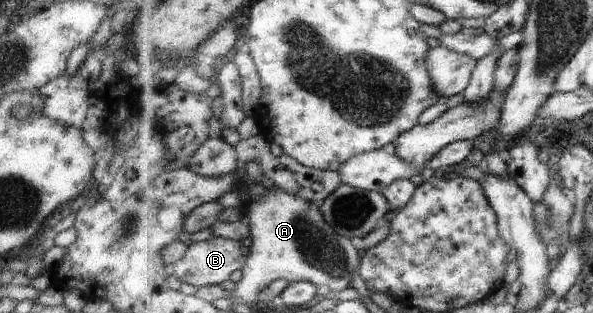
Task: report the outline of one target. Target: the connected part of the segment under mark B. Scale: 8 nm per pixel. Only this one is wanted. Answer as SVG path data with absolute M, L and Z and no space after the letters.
M212 236L205 241L193 243L187 249L185 257L170 268L171 272L179 277L189 290L196 290L204 286L219 286L220 283L229 281L235 271L244 270L247 257L241 253L239 244L239 241Z

